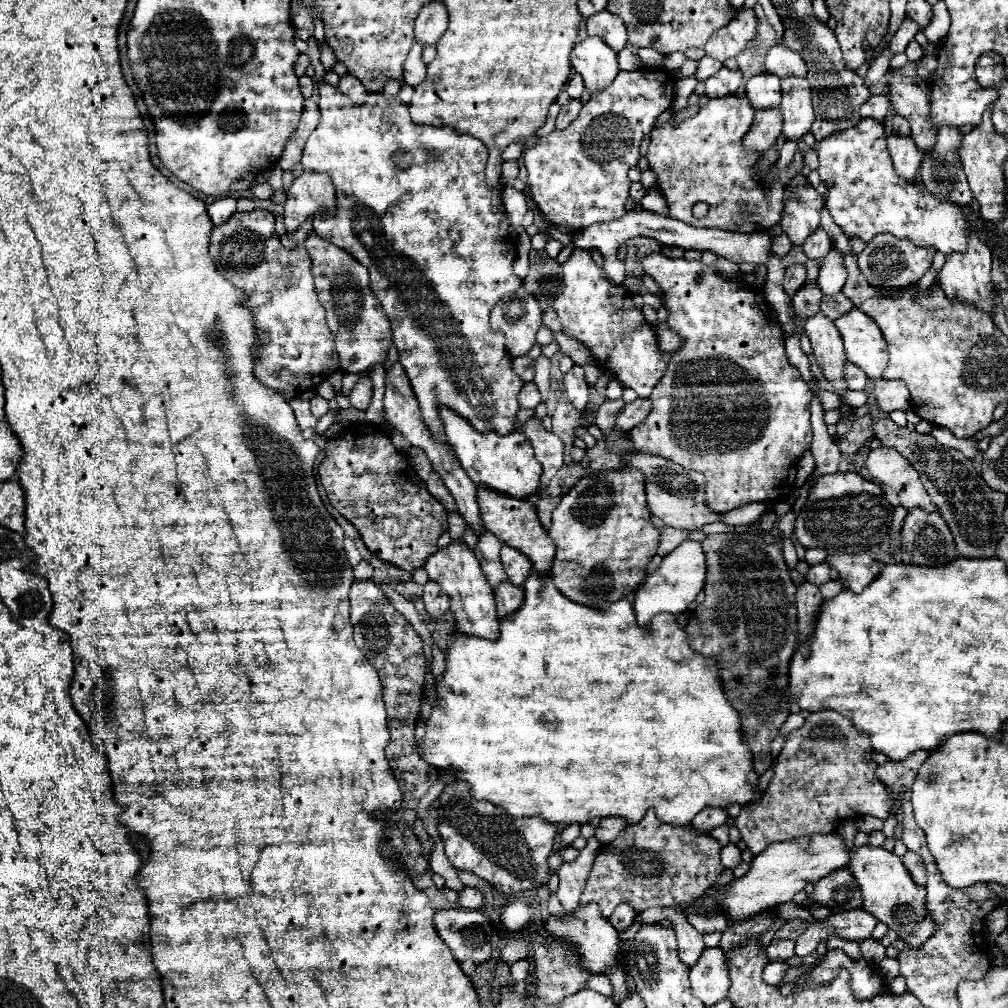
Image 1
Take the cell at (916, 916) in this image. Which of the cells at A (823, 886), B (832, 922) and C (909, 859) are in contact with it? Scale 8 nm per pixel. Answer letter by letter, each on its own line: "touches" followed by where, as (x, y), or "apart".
A: touches (857, 884)
B: touches (870, 913)
C: touches (910, 874)

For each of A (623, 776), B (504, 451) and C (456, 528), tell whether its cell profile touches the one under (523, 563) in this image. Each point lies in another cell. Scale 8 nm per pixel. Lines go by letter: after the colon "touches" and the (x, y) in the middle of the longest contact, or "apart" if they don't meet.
A: touches (527, 576)
B: apart
C: apart

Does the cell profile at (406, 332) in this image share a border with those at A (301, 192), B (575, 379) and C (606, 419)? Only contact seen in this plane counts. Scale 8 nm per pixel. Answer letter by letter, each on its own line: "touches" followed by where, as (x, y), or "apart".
A: touches (334, 190)
B: apart
C: apart

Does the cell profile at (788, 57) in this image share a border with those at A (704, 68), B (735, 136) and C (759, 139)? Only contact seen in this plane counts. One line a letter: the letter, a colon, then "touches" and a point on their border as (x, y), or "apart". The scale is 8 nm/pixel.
A: apart
B: apart
C: apart

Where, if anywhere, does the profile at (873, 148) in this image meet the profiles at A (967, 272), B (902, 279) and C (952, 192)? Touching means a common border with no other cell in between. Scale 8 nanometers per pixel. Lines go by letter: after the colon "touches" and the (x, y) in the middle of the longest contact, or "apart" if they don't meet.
A: touches (966, 244)
B: touches (902, 238)
C: touches (943, 200)

